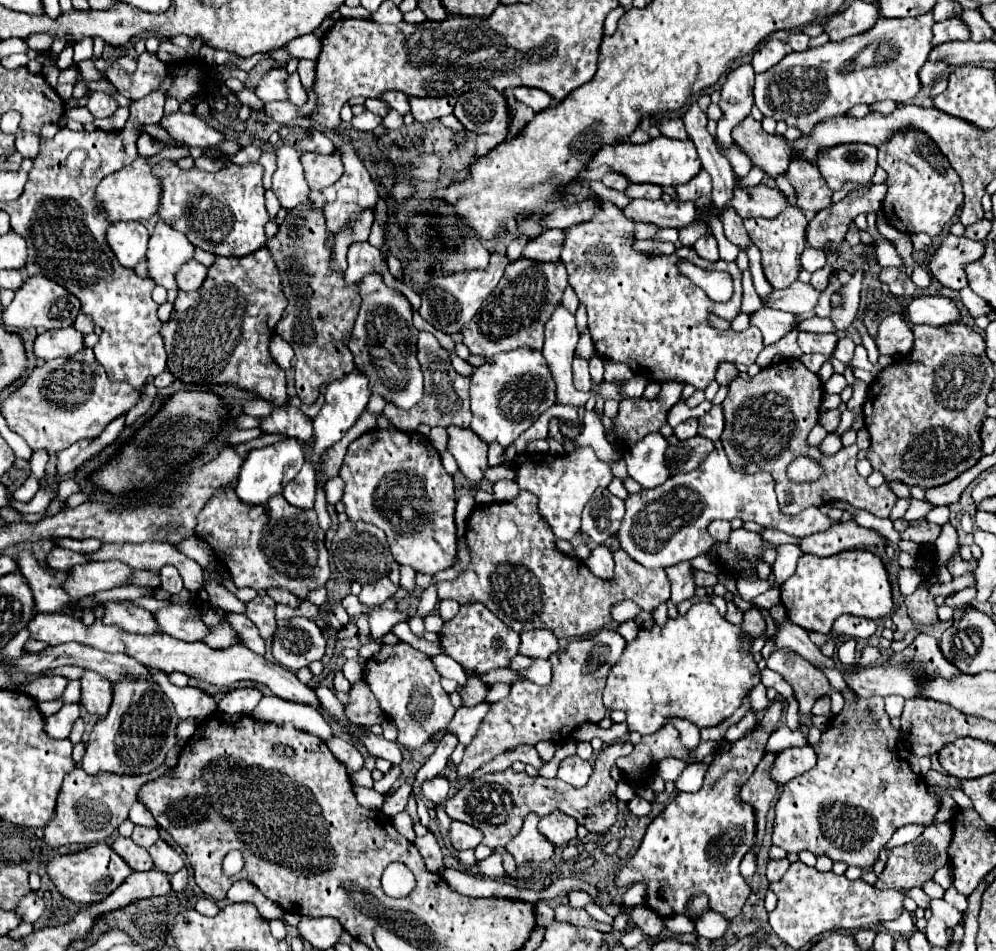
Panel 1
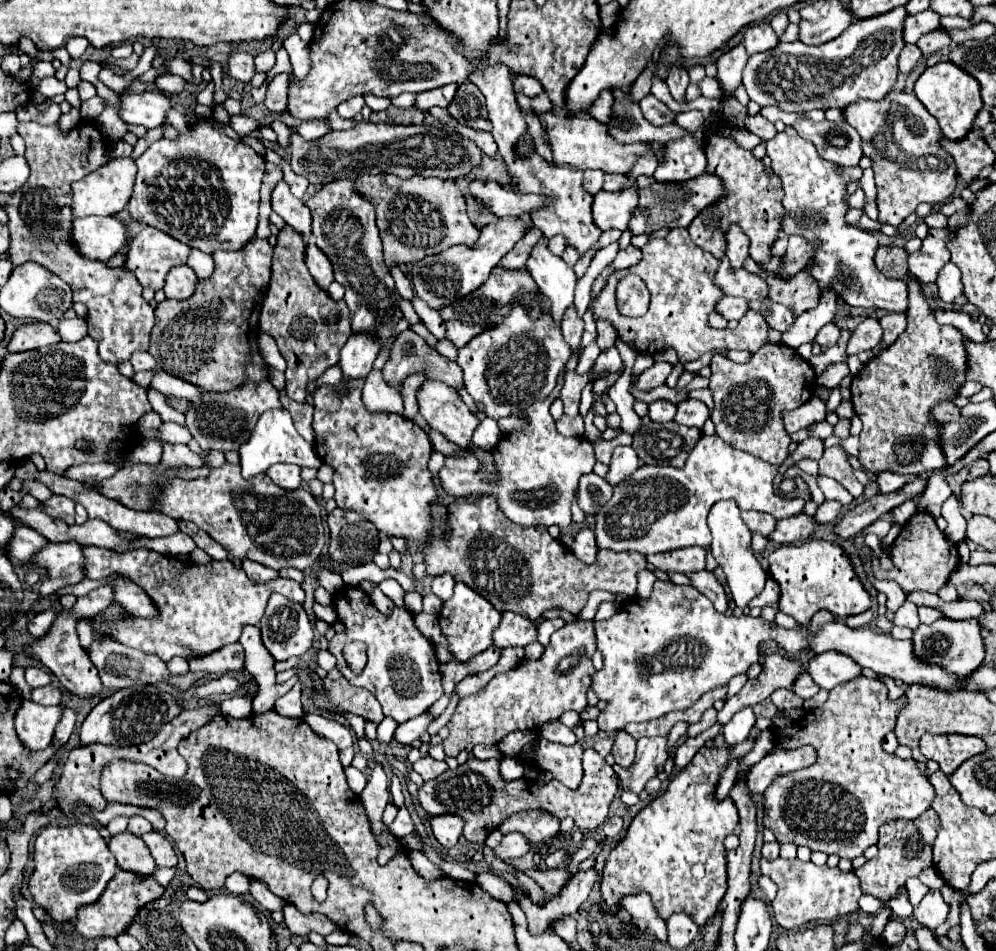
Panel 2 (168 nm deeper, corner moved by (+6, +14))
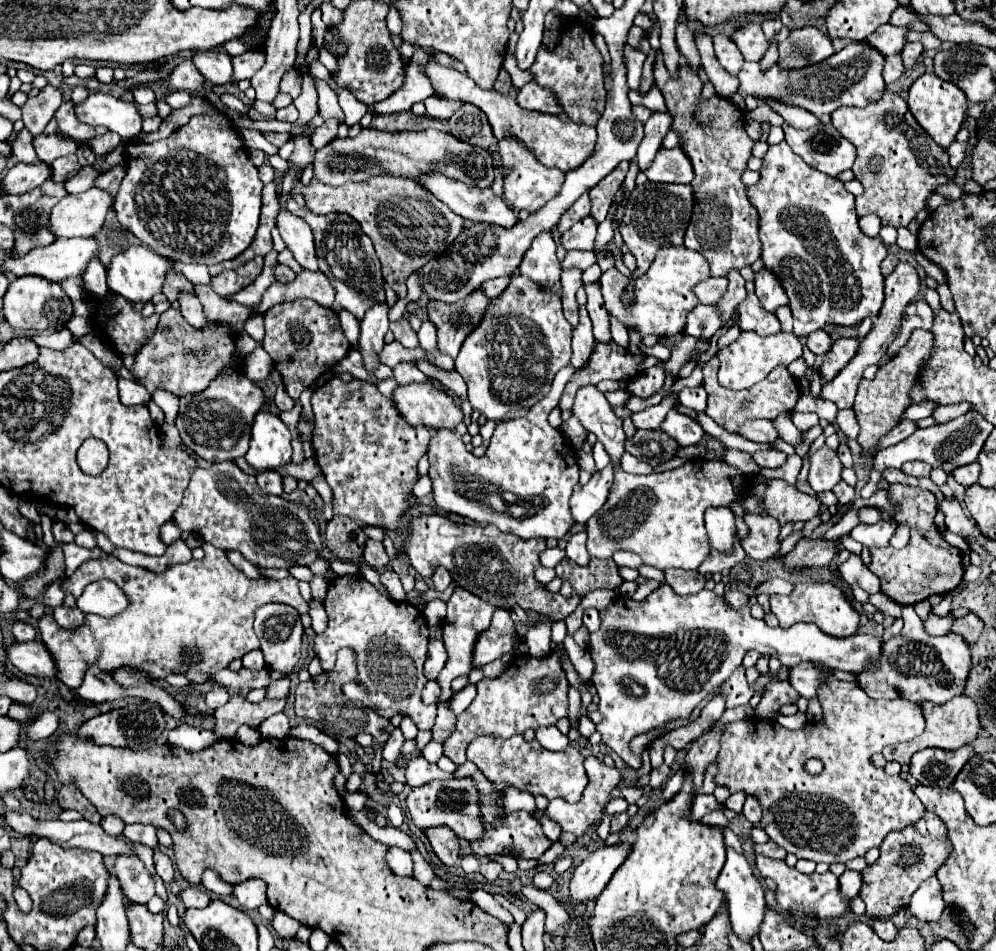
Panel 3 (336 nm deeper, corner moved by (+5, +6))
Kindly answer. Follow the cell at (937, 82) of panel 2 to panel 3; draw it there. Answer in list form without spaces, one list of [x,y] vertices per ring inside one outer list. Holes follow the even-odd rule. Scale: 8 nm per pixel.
[[[925,72],[911,84],[905,102],[907,102],[913,118],[919,122],[919,126],[943,148],[947,148],[955,140],[955,134],[959,132],[967,106],[969,106],[967,98],[955,84],[947,84],[945,80],[939,80],[933,72]]]

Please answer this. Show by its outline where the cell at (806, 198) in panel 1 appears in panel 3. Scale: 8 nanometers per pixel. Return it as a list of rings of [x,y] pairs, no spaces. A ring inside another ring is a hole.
[[[787,142],[769,146],[763,166],[759,170],[761,178],[757,184],[747,186],[747,198],[759,214],[759,240],[761,240],[761,262],[765,270],[773,272],[789,298],[789,308],[793,314],[793,334],[807,338],[809,332],[819,330],[827,324],[855,326],[863,318],[875,318],[883,306],[883,274],[879,272],[881,260],[887,256],[887,248],[879,238],[869,238],[861,232],[857,224],[855,198],[831,176],[815,172],[791,152]]]

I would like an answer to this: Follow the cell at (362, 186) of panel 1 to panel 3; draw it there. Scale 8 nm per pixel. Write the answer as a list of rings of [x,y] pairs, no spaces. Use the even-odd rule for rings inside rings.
[[[293,198],[287,202],[287,210],[291,214],[299,216],[301,220],[305,220],[311,226],[311,230],[313,230],[319,270],[331,280],[331,284],[337,290],[333,308],[345,308],[357,320],[363,320],[363,314],[367,312],[367,308],[371,308],[371,304],[377,304],[379,300],[385,300],[385,290],[381,286],[381,280],[383,280],[381,264],[379,264],[377,256],[375,256],[371,240],[363,234],[359,224],[355,224],[347,214],[315,216],[305,206],[299,206]]]

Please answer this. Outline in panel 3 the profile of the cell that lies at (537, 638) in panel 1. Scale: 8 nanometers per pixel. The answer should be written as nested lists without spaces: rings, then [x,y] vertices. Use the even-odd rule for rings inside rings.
[[[495,610],[491,618],[491,626],[479,634],[475,648],[473,648],[473,668],[481,668],[497,658],[501,658],[505,652],[511,652],[513,648],[513,634],[515,634],[515,624],[509,618],[509,612],[505,610]]]

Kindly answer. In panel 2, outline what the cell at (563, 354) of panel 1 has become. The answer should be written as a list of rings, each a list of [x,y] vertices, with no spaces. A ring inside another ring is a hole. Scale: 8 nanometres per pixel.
[[[542,238],[536,244],[536,248],[532,250],[532,254],[526,262],[526,270],[532,274],[532,278],[536,280],[538,288],[540,288],[540,292],[550,302],[550,308],[548,308],[546,314],[552,318],[552,322],[556,326],[560,326],[566,308],[574,300],[576,276],[574,276],[574,270],[568,268],[562,258],[554,256],[546,248],[546,242],[548,240]]]

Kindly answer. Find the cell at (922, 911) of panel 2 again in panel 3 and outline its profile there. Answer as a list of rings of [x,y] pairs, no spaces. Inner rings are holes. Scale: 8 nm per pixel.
[[[931,876],[925,882],[921,882],[921,886],[915,890],[911,898],[909,908],[913,916],[923,922],[937,922],[941,918],[945,904],[943,904],[943,888],[937,876]]]

